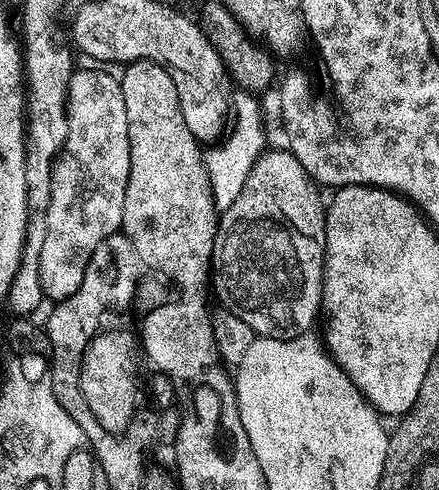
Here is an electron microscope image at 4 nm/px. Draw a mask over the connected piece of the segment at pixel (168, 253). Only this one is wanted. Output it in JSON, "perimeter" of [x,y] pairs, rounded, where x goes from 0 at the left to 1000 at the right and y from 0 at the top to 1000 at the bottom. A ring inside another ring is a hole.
{"perimeter":[[[319,120],[314,127],[294,129],[287,143],[273,151],[278,186],[282,188],[282,222],[292,229],[292,294],[296,296],[296,349],[292,351],[292,384],[282,392],[282,441],[278,443],[276,476],[292,482],[292,490],[305,494],[308,510],[314,516],[312,533],[335,543],[333,551],[367,563],[371,569],[399,576],[408,594],[424,584],[456,584],[472,590],[474,569],[481,565],[478,516],[487,504],[487,471],[492,467],[492,422],[478,398],[478,363],[469,357],[469,333],[462,308],[449,282],[428,269],[428,253],[419,253],[419,237],[410,229],[401,180],[392,171],[392,159],[383,155],[376,135]]]}

